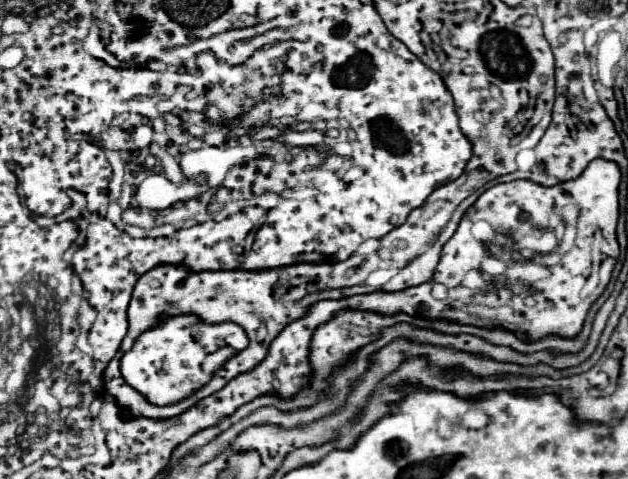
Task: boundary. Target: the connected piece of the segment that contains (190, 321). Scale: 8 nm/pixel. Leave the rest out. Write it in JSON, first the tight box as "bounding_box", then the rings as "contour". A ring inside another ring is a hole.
{"bounding_box":[120,316,248,406],"contour":[[[174,316],[162,320],[158,328],[144,332],[134,348],[122,356],[120,370],[124,380],[154,406],[182,402],[200,390],[212,376],[238,352],[248,346],[246,332],[232,322],[210,326],[196,316]]]}

